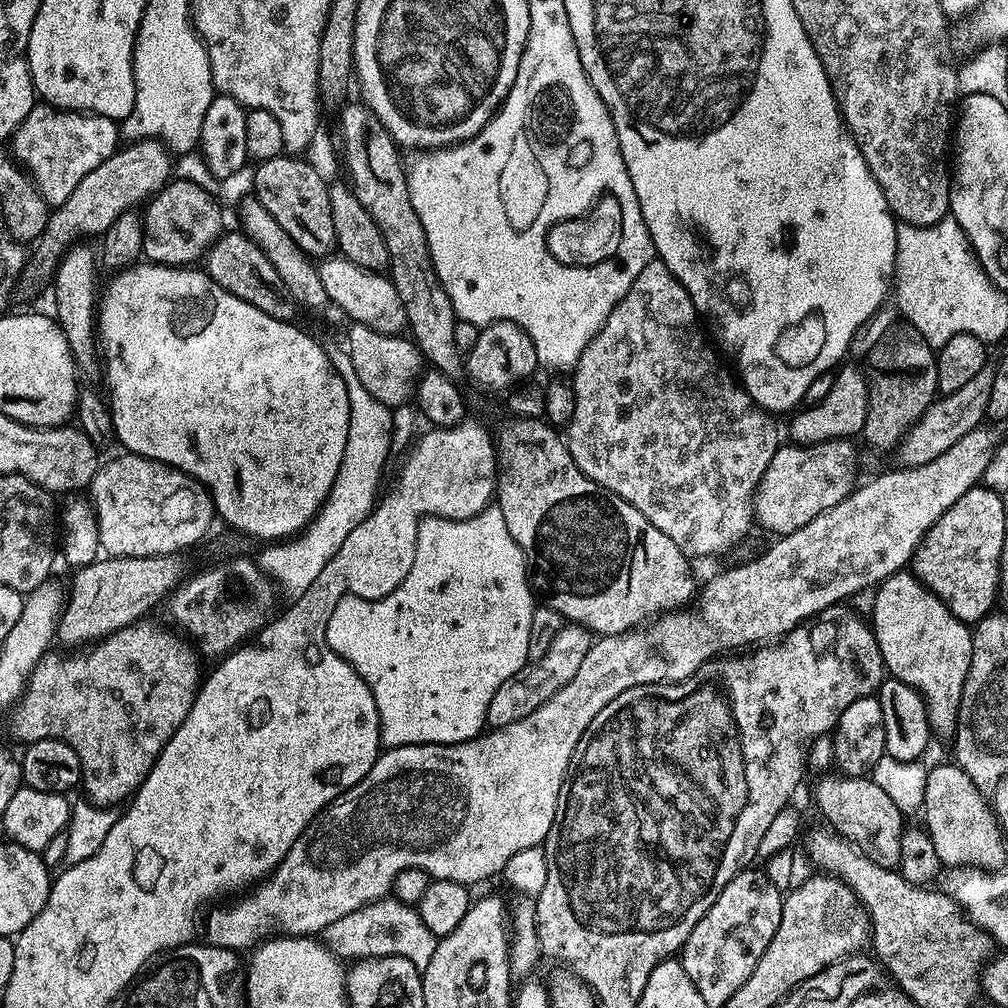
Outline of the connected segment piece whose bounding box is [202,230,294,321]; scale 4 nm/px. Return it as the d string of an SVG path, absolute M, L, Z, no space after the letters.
M225 231L209 246L202 260L203 271L207 272L208 277L214 282L218 282L218 286L222 286L222 290L230 290L230 294L242 298L242 302L250 302L250 306L258 306L258 310L279 320L291 321L294 304L277 287L280 284L280 279L274 266L268 261L264 251L249 236L245 236L243 231L235 231Z

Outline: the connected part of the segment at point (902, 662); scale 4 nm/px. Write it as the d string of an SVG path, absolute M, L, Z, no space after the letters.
M908 570L895 572L893 576L887 576L878 585L870 600L871 612L870 628L875 632L876 641L882 650L885 669L895 679L906 682L920 692L928 711L933 737L955 737L956 724L960 721L960 703L966 686L966 674L970 670L972 661L972 632L969 625L958 619L920 579Z

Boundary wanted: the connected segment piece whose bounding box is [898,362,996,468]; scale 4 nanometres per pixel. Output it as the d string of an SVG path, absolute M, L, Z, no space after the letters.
M989 362L962 386L962 390L956 390L941 395L932 401L931 406L922 414L922 418L907 432L898 445L900 452L900 464L906 468L917 468L926 462L934 462L938 454L946 454L958 438L966 438L970 430L981 427L985 423L988 415L988 402L990 400L990 390L994 386L994 374L996 364Z

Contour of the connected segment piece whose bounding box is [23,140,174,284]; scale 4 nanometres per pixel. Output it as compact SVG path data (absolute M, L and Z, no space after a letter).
M133 140L117 147L114 155L106 158L102 166L90 170L90 174L86 174L86 178L82 178L78 186L74 186L74 194L70 194L66 202L51 209L46 230L42 230L39 240L35 241L33 248L36 249L33 252L31 249L23 279L32 284L39 280L51 281L56 275L60 259L71 245L81 238L96 235L99 237L106 233L124 212L139 209L156 193L161 192L174 176L171 159L173 157L167 147L158 140Z

